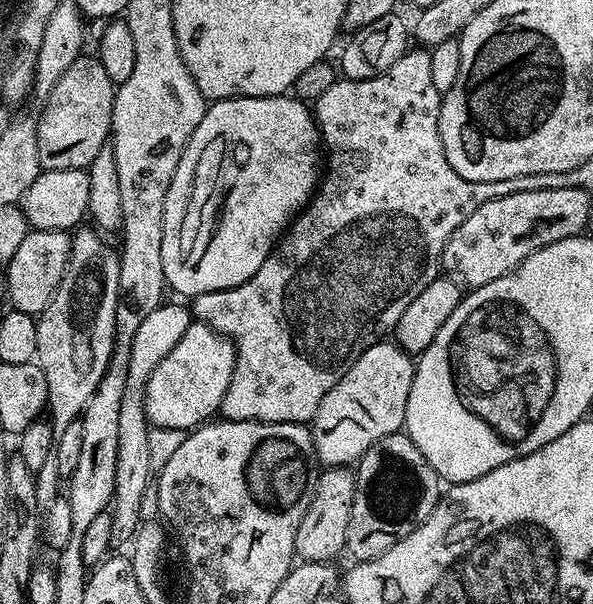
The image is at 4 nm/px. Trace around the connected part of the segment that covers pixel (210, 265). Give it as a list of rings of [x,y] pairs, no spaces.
[[[287,96],[278,97],[231,97],[225,101],[214,101],[202,115],[202,123],[188,140],[188,145],[182,151],[182,159],[178,163],[178,171],[174,171],[174,179],[170,179],[170,191],[166,191],[166,207],[162,223],[162,271],[169,290],[185,293],[188,299],[200,293],[222,291],[230,287],[238,287],[266,263],[266,259],[276,248],[282,234],[292,224],[294,218],[312,200],[321,180],[321,170],[312,173],[312,148],[307,143],[296,145],[296,137],[288,133],[288,117],[290,118],[290,101]]]

